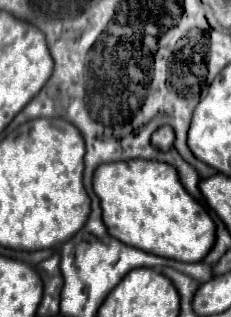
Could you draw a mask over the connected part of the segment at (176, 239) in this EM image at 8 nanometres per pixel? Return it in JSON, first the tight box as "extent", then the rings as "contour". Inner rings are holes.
{"extent":[94,160,214,262],"contour":[[[154,160],[112,162],[96,168],[94,194],[100,198],[108,234],[138,250],[180,262],[200,262],[214,246],[214,222],[180,184],[172,166]]]}

